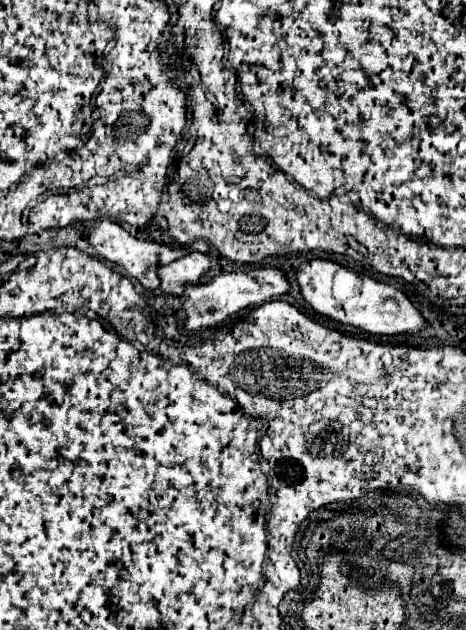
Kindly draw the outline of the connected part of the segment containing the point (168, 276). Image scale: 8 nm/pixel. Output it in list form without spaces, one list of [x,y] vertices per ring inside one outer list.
[[[189,253],[169,265],[159,267],[161,289],[171,295],[183,293],[187,285],[199,283],[199,277],[211,269],[211,257],[205,253]]]

